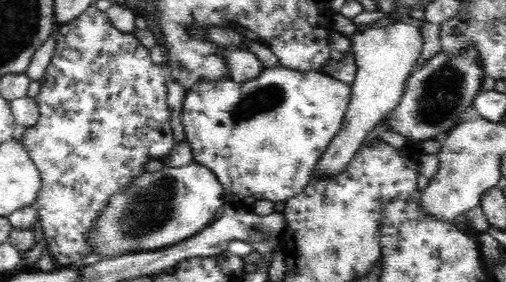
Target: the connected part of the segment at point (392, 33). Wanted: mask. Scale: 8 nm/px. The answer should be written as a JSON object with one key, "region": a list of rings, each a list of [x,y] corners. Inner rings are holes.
{"region":[[[408,23],[389,24],[380,28],[368,28],[350,35],[351,49],[356,62],[356,79],[350,85],[352,95],[348,103],[346,118],[328,149],[312,169],[312,178],[327,178],[338,175],[356,152],[361,143],[377,129],[393,110],[400,105],[406,89],[406,79],[410,77],[416,60],[421,57],[424,37],[420,27]]]}

